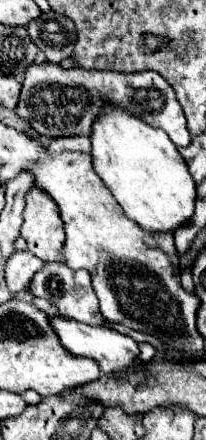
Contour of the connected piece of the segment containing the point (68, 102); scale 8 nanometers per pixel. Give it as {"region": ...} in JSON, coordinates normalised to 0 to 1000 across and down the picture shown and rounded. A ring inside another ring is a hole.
{"region":[[[209,141],[131,155],[102,218],[83,236],[92,268],[131,273],[141,286],[218,314],[335,314],[335,309],[432,309],[442,277],[481,259],[481,241],[500,227],[558,227],[597,236],[626,255],[684,264],[714,282],[762,286],[811,300],[830,323],[879,336],[917,332],[917,300],[898,286],[888,250],[850,223],[840,200],[772,173],[762,164],[665,164],[665,168],[587,168],[587,164],[490,164],[490,159],[403,159],[345,155],[316,159],[286,145]]]}

